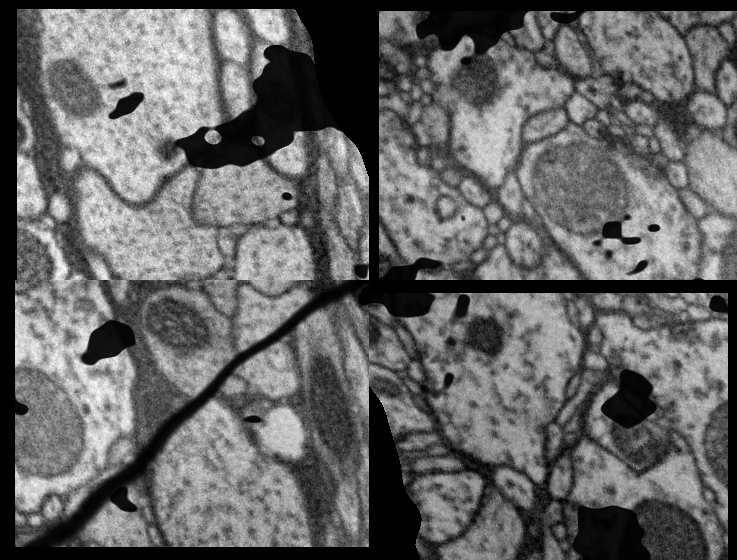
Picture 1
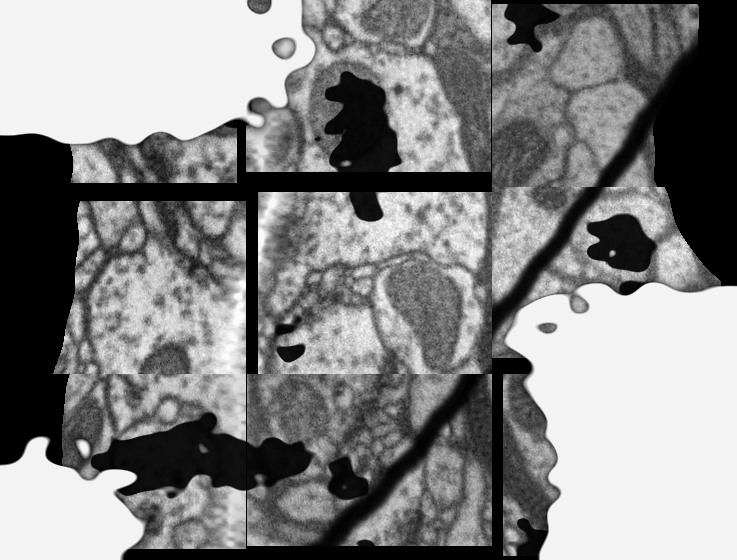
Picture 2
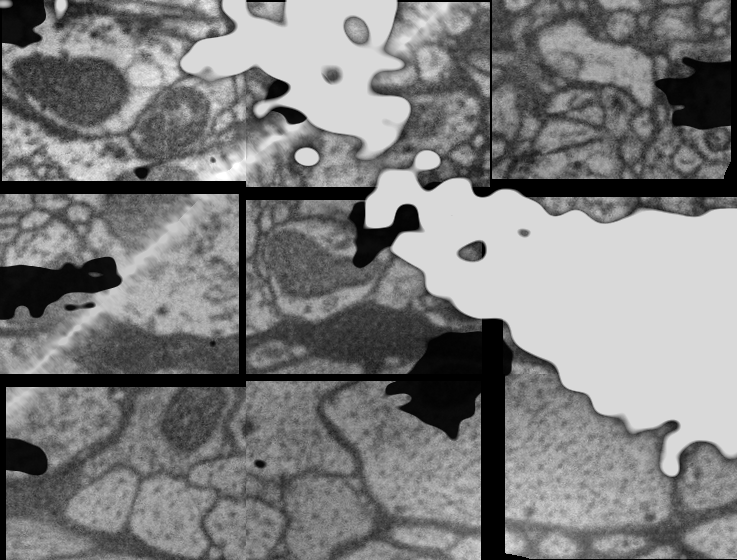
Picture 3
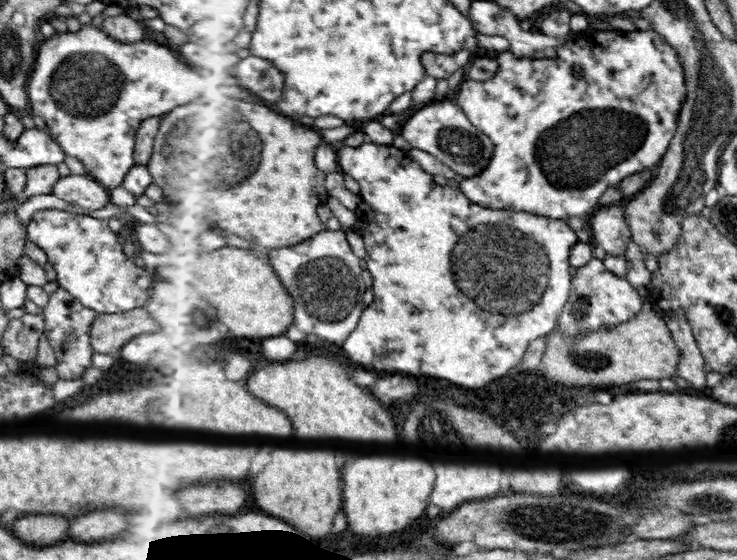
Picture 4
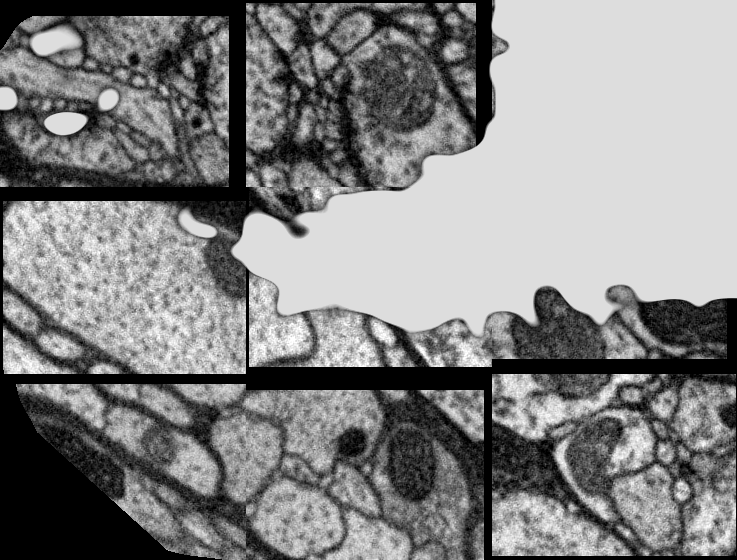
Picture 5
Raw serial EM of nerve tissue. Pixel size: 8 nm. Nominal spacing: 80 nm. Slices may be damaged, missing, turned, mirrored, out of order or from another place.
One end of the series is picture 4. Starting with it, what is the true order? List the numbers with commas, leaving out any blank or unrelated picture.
4, 1, 5, 2, 3

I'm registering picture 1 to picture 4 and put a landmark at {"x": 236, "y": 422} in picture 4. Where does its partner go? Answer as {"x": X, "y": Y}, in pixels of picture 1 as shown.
{"x": 114, "y": 150}

